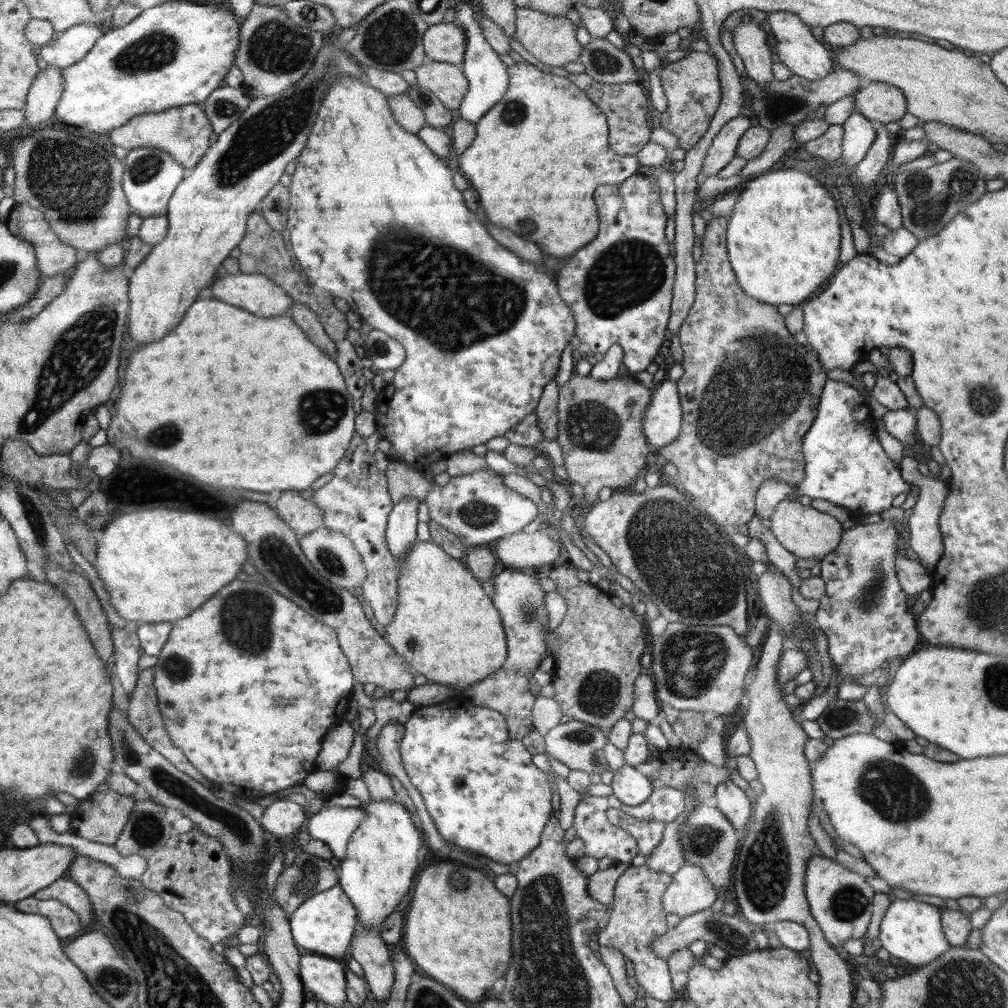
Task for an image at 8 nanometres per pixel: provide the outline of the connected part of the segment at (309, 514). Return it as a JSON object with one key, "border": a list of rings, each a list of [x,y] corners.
{"border":[[[282,492],[277,503],[275,513],[292,528],[298,538],[324,527],[322,510],[311,499],[303,498],[299,492]]]}

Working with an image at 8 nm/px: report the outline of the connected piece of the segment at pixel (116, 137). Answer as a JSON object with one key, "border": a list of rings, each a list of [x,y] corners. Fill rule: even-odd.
{"border":[[[184,104],[162,112],[133,116],[126,124],[109,130],[110,141],[126,151],[134,148],[156,148],[168,152],[185,170],[192,170],[210,148],[213,128],[204,114],[202,104]]]}

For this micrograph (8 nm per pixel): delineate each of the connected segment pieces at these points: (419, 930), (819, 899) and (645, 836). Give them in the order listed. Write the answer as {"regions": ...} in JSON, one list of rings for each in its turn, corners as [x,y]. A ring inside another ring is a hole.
{"regions":[[[[438,862],[422,871],[416,881],[410,909],[404,916],[402,940],[406,954],[414,965],[420,966],[432,980],[448,986],[463,1001],[486,1000],[492,984],[500,980],[510,964],[510,900],[500,894],[492,880],[458,862]]],[[[813,854],[805,874],[805,895],[811,915],[831,946],[838,948],[849,938],[865,937],[873,913],[875,892],[864,877],[844,868],[835,859]]],[[[609,808],[606,816],[608,822],[623,828],[632,835],[632,838],[635,838],[639,853],[642,856],[650,856],[662,840],[665,822],[634,818],[615,808]]]]}

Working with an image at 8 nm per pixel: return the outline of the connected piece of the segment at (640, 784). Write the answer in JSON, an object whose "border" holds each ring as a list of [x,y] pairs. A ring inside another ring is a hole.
{"border":[[[625,764],[610,781],[613,795],[628,806],[642,804],[654,790],[650,778],[640,774],[632,765]]]}

